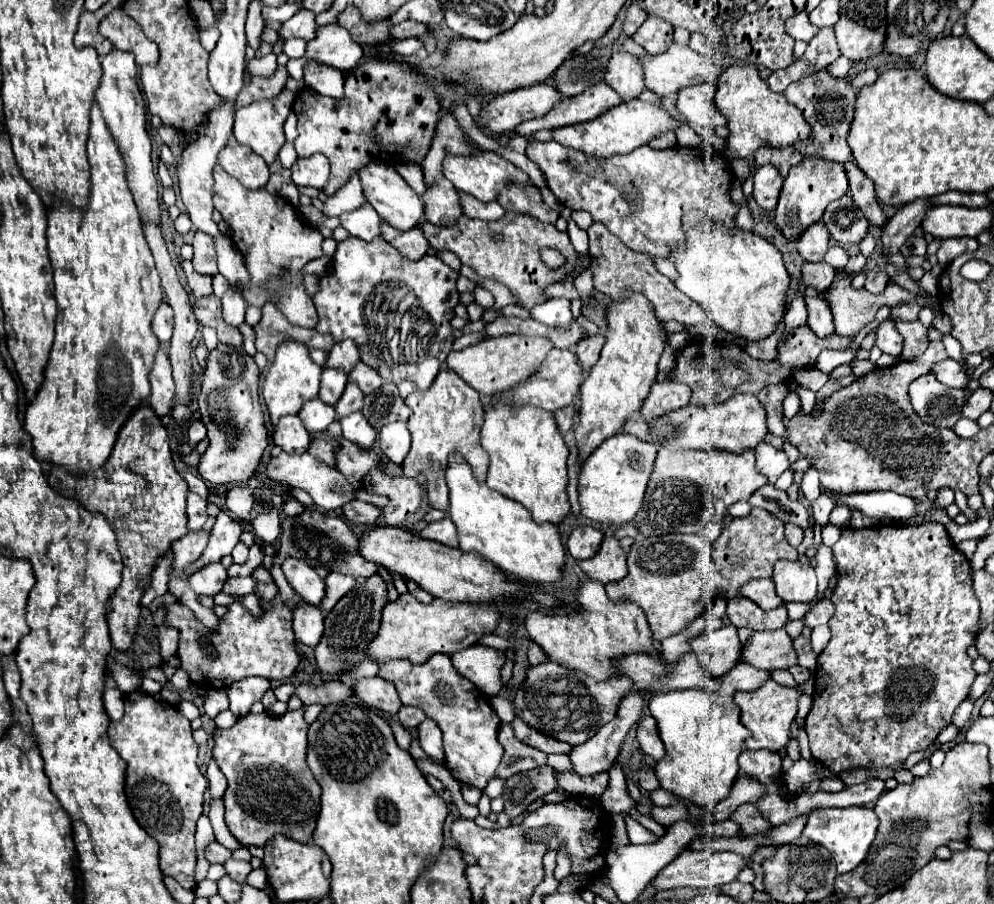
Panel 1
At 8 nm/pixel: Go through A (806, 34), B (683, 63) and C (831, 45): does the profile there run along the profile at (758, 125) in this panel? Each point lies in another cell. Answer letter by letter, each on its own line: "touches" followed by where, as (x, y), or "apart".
A: apart
B: touches (723, 71)
C: touches (773, 90)

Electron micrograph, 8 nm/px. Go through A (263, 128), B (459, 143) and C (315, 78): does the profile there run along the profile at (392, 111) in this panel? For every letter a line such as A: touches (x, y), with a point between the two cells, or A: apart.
A: touches (292, 102)
B: touches (431, 141)
C: touches (329, 95)

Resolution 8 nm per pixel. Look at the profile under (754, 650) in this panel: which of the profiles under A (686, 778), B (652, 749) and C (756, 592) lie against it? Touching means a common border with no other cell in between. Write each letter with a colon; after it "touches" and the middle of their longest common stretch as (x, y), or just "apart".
A: touches (755, 667)
B: apart
C: apart

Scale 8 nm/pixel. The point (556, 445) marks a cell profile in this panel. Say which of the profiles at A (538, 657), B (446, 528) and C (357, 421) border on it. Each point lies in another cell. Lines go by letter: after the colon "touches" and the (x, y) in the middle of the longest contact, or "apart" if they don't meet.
A: apart
B: apart
C: apart

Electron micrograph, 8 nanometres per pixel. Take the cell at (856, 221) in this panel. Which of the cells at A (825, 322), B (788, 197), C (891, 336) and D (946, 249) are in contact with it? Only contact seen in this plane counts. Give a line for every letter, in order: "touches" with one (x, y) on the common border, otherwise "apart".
A: apart
B: touches (830, 203)
C: apart
D: apart

